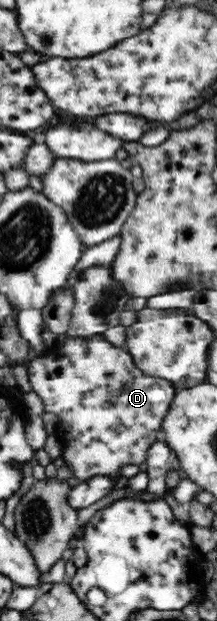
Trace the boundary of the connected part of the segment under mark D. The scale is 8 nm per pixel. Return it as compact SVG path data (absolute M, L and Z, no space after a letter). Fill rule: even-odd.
M104 334L89 338L68 337L48 349L42 357L35 357L26 367L33 391L41 397L45 411L58 415L60 456L63 465L69 467L72 476L79 482L101 475L121 484L120 473L124 467L139 466L146 461L147 452L158 441L162 418L170 407L176 389L169 381L146 375L136 367L126 347L114 346Z

